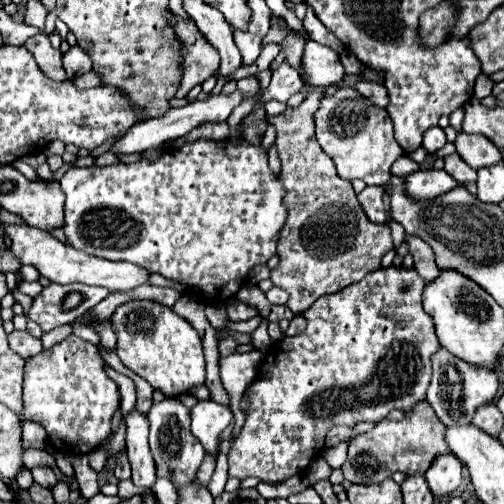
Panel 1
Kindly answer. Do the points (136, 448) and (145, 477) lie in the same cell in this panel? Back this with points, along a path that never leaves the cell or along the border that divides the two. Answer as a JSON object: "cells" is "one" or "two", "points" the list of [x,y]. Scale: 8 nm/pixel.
{"cells":"one","points":[[147,462]]}

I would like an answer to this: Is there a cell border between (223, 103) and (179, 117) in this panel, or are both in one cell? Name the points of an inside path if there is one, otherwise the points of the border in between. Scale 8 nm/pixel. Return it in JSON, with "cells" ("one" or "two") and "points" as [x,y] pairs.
{"cells":"one","points":[[200,111]]}

